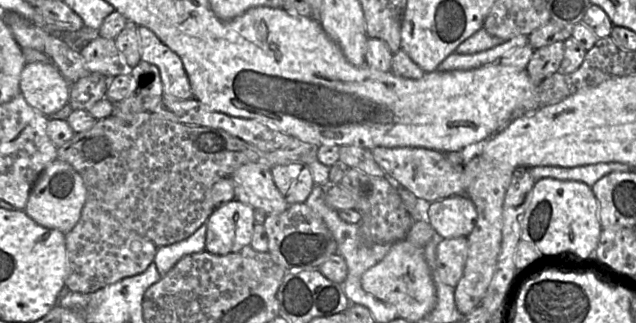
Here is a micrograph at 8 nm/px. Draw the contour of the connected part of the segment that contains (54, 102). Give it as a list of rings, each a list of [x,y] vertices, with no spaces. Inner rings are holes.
[[[27,62],[19,87],[31,107],[51,116],[68,104],[70,84],[54,64]]]

